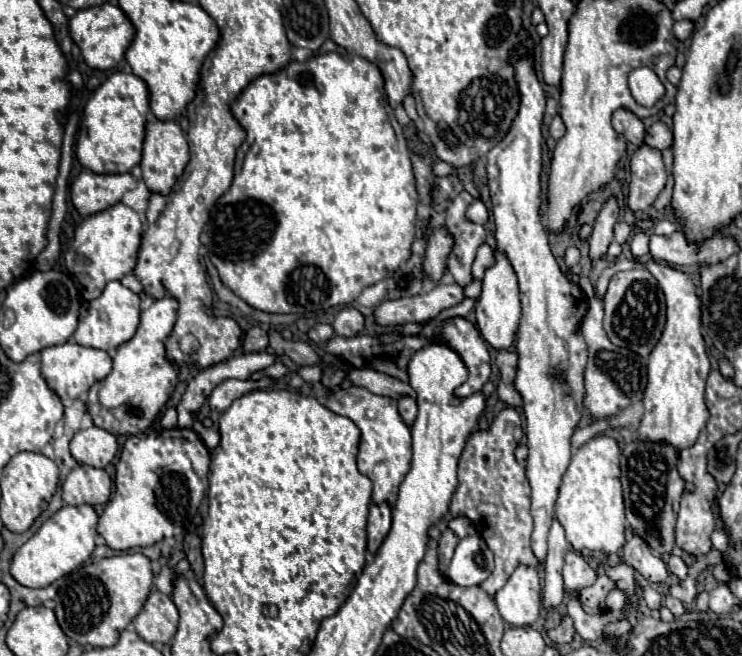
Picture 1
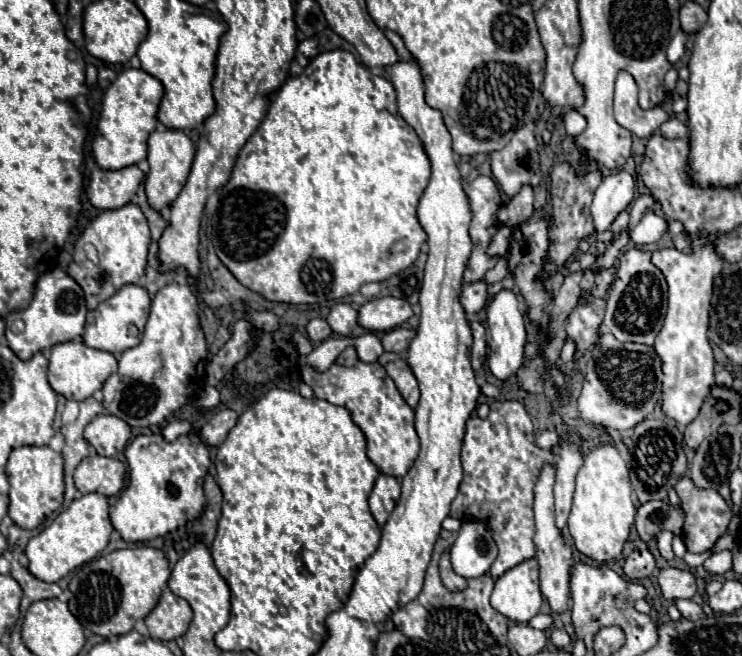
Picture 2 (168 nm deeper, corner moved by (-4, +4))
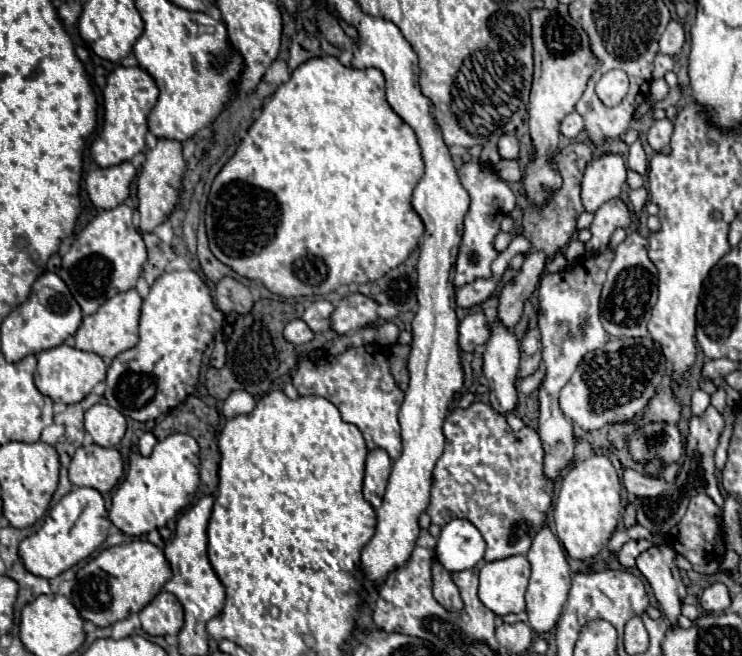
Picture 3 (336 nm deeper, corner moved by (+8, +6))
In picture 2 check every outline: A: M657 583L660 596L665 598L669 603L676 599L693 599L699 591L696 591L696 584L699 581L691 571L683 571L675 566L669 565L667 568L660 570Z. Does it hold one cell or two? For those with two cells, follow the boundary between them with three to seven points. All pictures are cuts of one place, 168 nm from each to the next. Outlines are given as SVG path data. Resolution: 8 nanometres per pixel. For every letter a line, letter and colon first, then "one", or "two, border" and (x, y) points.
A: one

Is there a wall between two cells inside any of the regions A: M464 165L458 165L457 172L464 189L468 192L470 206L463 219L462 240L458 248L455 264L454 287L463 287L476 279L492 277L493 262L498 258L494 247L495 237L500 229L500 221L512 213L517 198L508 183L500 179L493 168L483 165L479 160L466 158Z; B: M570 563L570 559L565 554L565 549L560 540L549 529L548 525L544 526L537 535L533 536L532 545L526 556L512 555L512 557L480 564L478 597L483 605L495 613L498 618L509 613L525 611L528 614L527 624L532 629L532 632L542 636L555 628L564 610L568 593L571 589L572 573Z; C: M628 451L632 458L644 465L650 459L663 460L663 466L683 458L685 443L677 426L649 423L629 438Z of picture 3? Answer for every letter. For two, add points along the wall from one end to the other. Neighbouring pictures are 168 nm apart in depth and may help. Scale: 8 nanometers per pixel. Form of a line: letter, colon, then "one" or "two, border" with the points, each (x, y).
A: one
B: two, border (526, 556), (530, 567), (524, 593), (525, 610)
C: one

